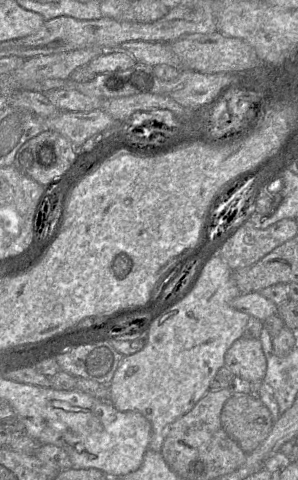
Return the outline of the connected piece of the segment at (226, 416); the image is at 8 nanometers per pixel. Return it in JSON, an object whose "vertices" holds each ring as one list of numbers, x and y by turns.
{"vertices":[[235,393,223,405,220,421,227,435,249,454,269,435,274,420,253,394]]}

